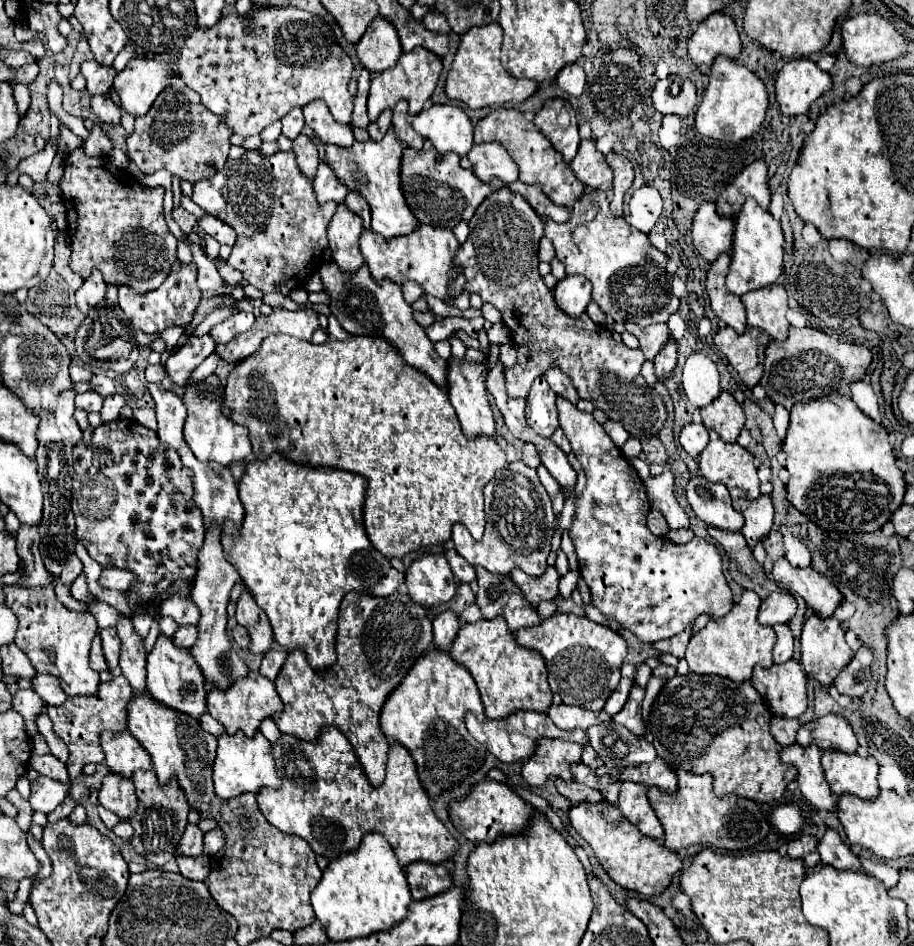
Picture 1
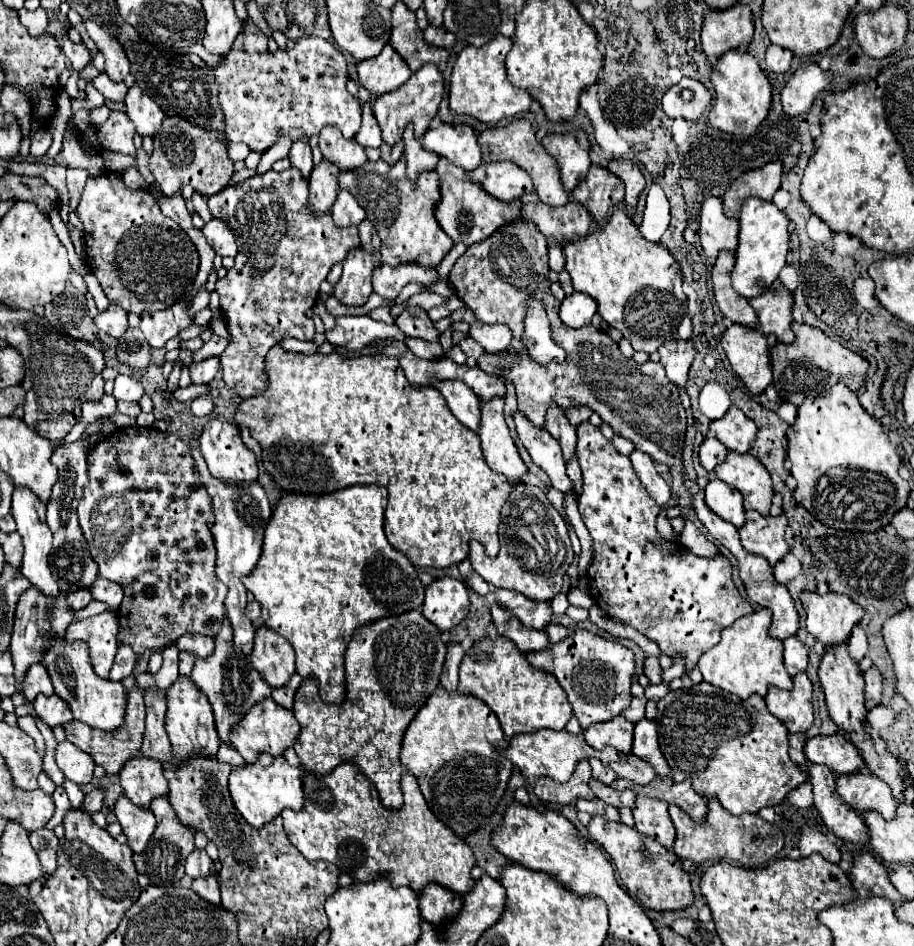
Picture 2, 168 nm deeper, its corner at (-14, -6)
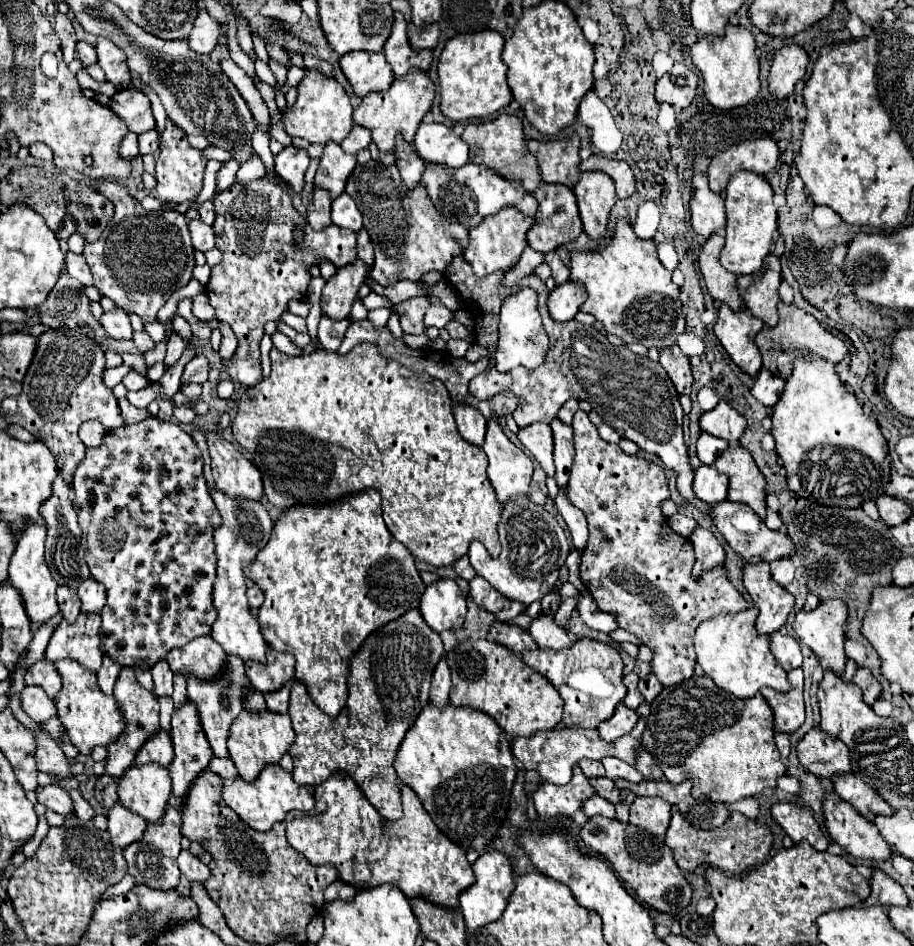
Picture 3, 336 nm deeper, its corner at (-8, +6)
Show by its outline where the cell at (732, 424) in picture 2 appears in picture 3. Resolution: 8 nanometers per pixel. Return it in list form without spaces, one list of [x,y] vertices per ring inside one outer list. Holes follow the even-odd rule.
[[[720,400],[720,404],[714,410],[704,412],[700,416],[700,428],[728,442],[738,442],[738,438],[746,430],[746,418],[740,412],[736,412],[728,402]]]

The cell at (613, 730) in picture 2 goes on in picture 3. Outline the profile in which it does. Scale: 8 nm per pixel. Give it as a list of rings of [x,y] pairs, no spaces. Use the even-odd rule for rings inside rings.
[[[618,704],[612,718],[602,722],[602,726],[598,726],[596,730],[604,742],[612,742],[612,740],[628,734],[636,726],[636,720],[638,720],[636,710],[630,710],[624,704]]]

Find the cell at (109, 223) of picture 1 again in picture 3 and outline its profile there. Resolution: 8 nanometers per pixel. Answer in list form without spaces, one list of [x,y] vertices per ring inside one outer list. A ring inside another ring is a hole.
[[[100,180],[96,186],[96,192],[110,198],[110,202],[114,204],[114,218],[110,220],[110,226],[106,226],[106,232],[102,234],[102,238],[98,238],[98,242],[86,242],[84,244],[82,254],[90,266],[94,286],[100,290],[100,294],[108,296],[116,306],[124,308],[126,312],[138,314],[144,324],[154,322],[158,310],[166,304],[166,300],[172,296],[172,292],[186,286],[188,280],[192,278],[194,248],[190,242],[190,234],[180,224],[170,222],[166,212],[144,210],[142,204],[128,192],[128,188],[122,182]]]

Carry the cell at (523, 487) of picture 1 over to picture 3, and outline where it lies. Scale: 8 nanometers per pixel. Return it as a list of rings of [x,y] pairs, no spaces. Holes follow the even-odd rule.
[[[514,498],[514,502],[506,502],[506,506],[502,506],[502,518],[500,518],[500,524],[498,524],[498,534],[500,534],[500,544],[502,544],[500,556],[492,558],[488,554],[488,550],[480,542],[474,540],[470,544],[470,550],[468,550],[470,564],[502,596],[506,596],[510,600],[518,600],[522,604],[532,604],[534,600],[542,600],[552,590],[554,582],[558,580],[558,570],[564,566],[566,556],[570,552],[570,544],[568,544],[564,528],[558,524],[556,516],[552,516],[544,506],[534,504],[530,498]]]

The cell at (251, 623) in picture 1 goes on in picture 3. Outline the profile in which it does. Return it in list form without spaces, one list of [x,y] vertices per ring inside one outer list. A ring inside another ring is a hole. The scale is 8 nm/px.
[[[268,646],[266,662],[262,666],[258,666],[258,662],[246,662],[246,676],[256,690],[272,692],[294,676],[294,662],[292,654],[282,654]]]

